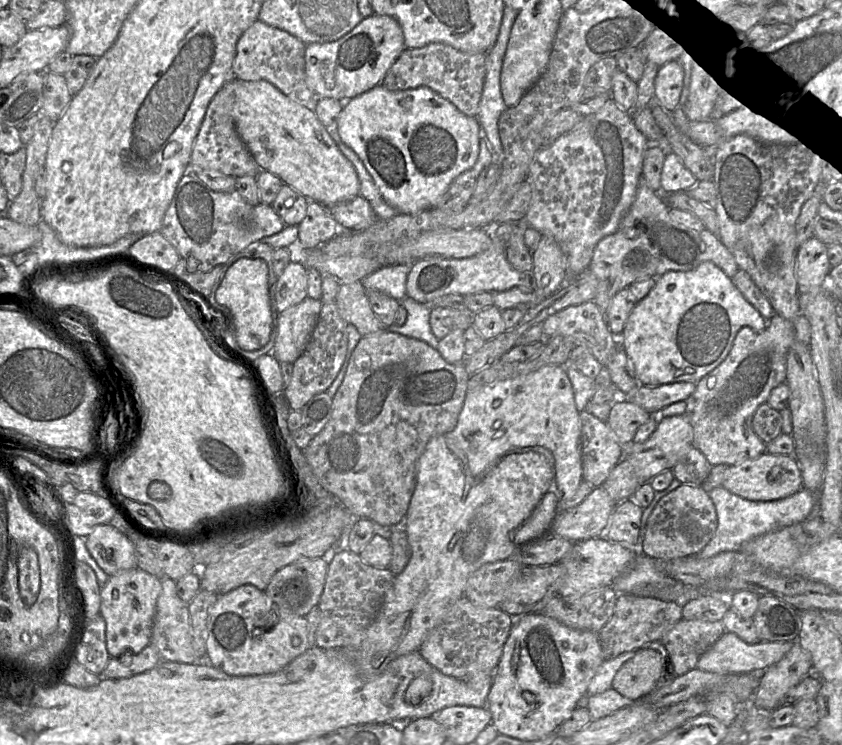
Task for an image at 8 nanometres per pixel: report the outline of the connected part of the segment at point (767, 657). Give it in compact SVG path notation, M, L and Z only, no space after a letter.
M725 631L700 656L696 667L713 673L746 673L752 670L765 670L781 660L791 647L790 641L760 641L749 644L735 633Z

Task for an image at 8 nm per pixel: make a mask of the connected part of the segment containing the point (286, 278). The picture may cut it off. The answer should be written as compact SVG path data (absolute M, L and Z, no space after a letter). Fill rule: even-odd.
M293 258L275 284L275 310L281 313L307 297L307 267Z

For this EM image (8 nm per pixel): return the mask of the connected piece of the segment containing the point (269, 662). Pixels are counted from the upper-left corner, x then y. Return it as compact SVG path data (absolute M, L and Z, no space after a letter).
M242 585L218 596L207 622L208 663L229 676L276 673L308 649L308 622L303 616L281 610L253 585Z

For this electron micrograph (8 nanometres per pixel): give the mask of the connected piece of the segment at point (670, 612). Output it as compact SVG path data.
M619 593L614 612L600 630L599 641L605 659L622 653L639 650L645 644L660 641L665 633L682 619L682 605L650 596Z

